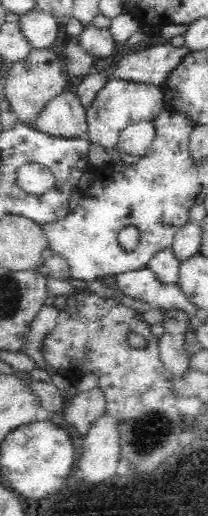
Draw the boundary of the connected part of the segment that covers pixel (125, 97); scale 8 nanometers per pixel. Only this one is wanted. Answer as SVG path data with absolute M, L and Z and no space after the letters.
M111 76L105 88L99 91L92 106L85 112L88 130L86 137L91 142L101 144L107 154L112 154L123 128L138 120L155 119L164 106L163 87L157 88L144 82Z

